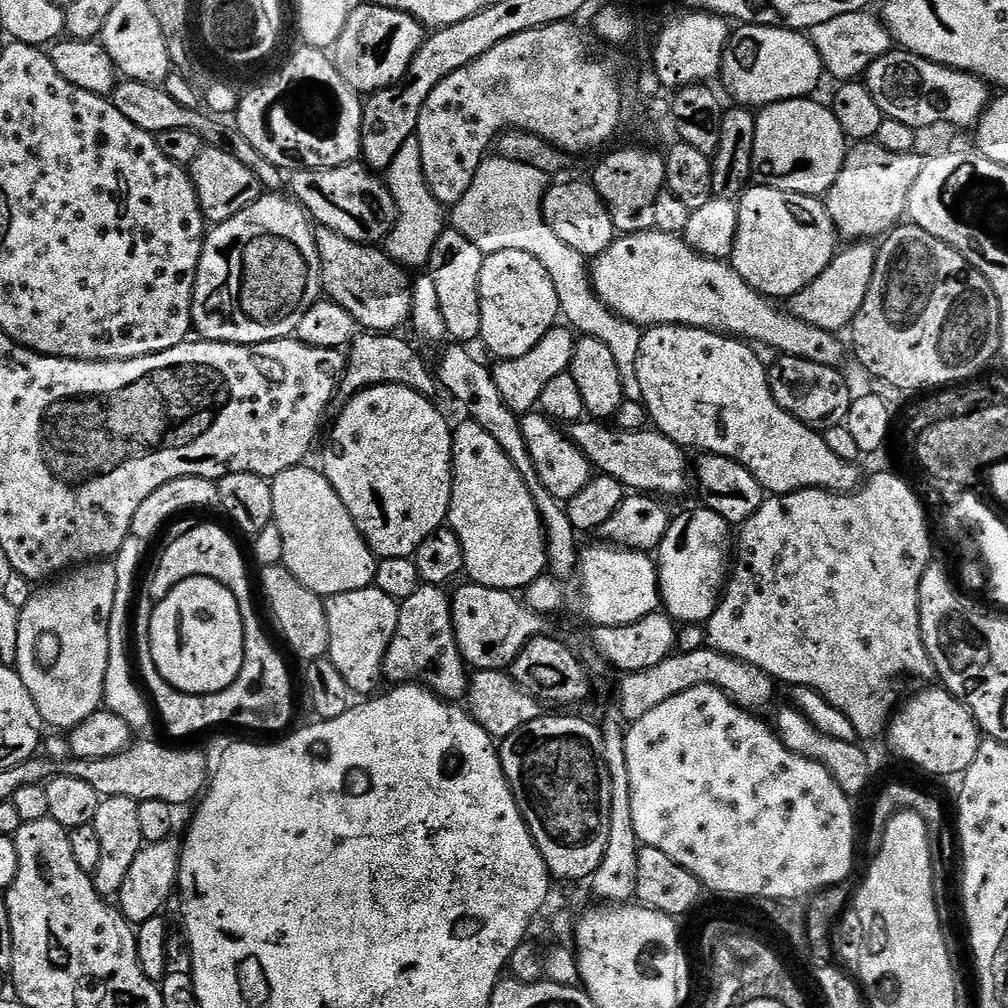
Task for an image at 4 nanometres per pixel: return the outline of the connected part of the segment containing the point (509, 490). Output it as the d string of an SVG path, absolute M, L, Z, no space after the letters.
M469 418L462 420L460 425L455 425L452 434L452 497L446 524L462 544L464 572L471 583L487 588L503 592L527 589L546 572L546 541L542 535L540 515L522 474L515 469L498 442L478 422Z

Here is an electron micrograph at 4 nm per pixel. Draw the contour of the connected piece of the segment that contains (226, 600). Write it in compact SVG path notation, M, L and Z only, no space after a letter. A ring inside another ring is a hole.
M195 576L178 581L161 596L148 620L150 662L158 674L187 696L209 696L229 688L244 661L244 623L234 594L214 578Z

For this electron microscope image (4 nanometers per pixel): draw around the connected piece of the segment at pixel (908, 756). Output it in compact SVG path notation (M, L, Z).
M943 690L937 696L927 696L920 692L913 700L908 700L893 711L886 727L888 744L896 756L901 756L908 764L929 772L932 776L959 777L974 762L982 733L967 708Z

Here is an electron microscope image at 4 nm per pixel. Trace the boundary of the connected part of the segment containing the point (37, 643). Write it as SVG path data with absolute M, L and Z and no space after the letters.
M88 562L45 583L41 592L40 589L33 591L30 602L19 609L18 648L14 667L26 690L30 690L30 698L34 698L34 706L38 706L40 719L47 727L49 724L52 728L71 730L90 718L90 714L101 711L108 665L108 627L118 602L117 586L115 563Z

